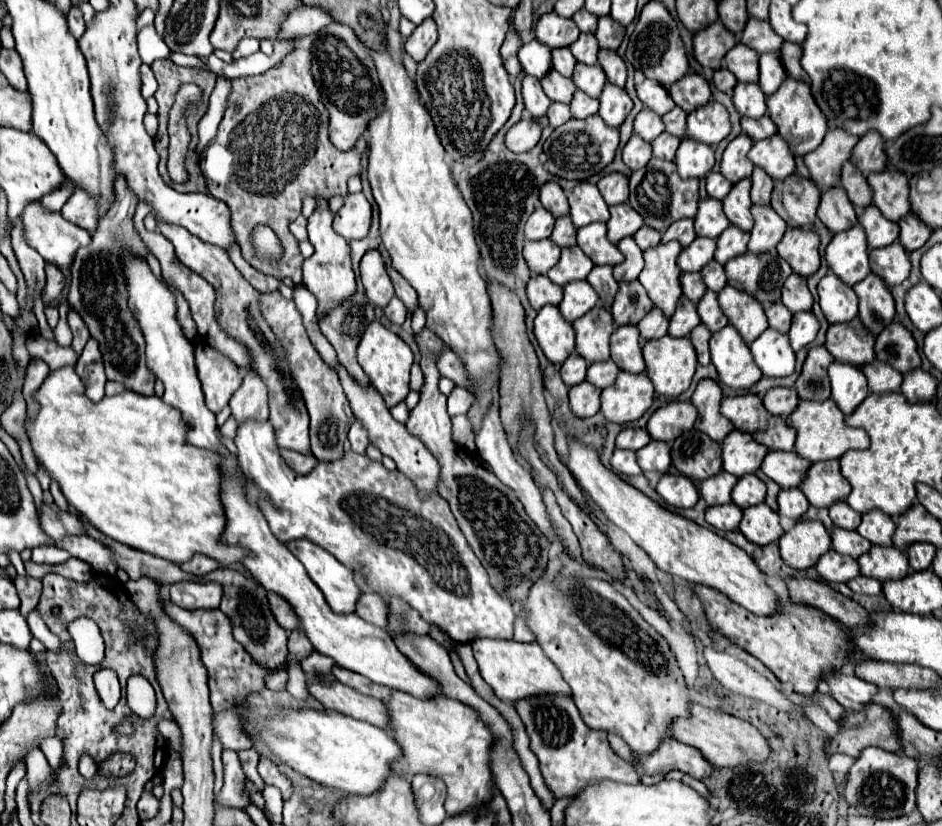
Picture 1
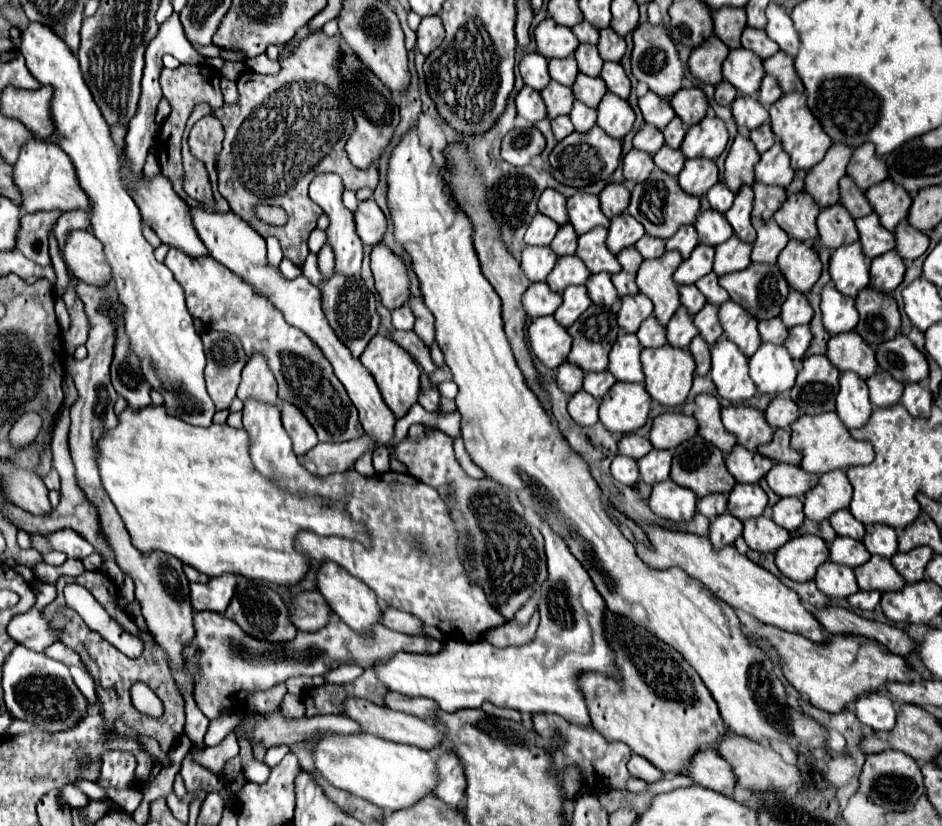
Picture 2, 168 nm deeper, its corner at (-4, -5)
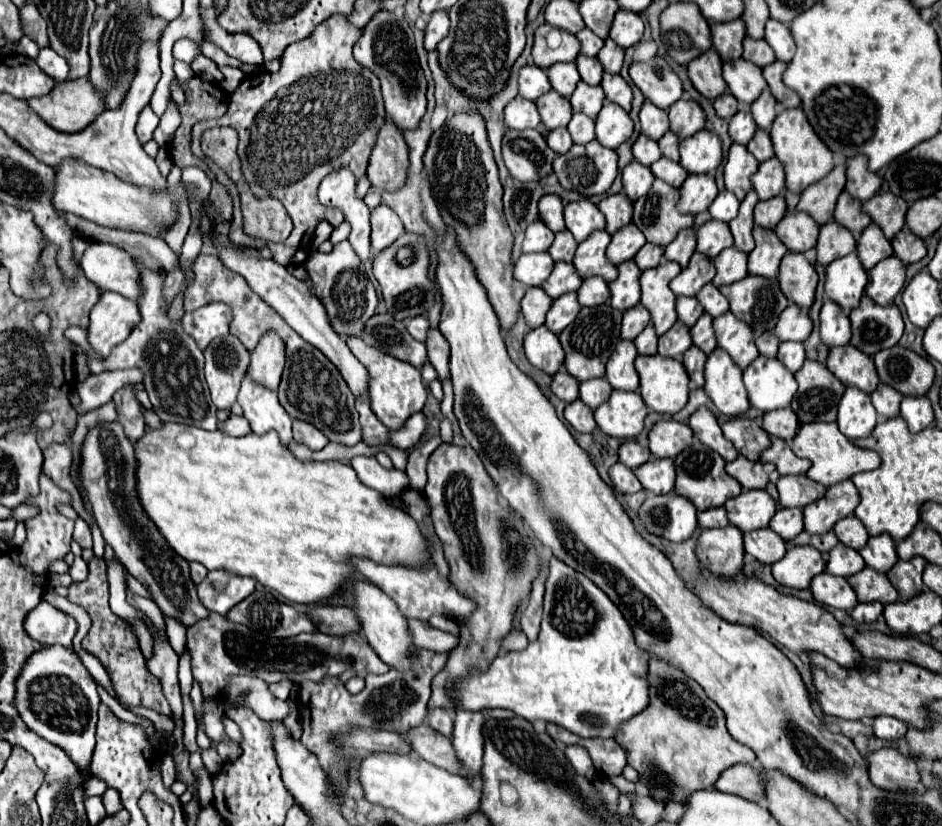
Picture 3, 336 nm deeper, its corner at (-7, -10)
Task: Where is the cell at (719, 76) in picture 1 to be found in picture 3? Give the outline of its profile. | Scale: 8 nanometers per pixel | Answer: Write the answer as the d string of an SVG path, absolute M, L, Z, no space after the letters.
M725 93L725 95L721 95L721 97L715 99L713 107L715 107L717 117L729 121L737 113L737 99L731 93Z

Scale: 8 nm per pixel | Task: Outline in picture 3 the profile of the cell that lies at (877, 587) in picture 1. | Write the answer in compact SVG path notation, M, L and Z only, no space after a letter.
M859 603L853 611L851 611L851 617L857 621L857 623L873 623L879 615L883 613L883 605L881 603Z

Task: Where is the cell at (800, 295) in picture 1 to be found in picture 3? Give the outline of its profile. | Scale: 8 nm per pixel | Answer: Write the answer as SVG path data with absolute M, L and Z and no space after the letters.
M789 303L789 307L779 315L775 335L779 341L805 341L811 329L811 319L795 303Z

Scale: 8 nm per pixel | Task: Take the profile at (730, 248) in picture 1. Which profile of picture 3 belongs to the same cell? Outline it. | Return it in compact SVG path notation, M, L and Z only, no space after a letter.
M735 247L723 249L715 259L715 277L713 277L713 285L721 287L721 285L729 285L735 283L743 277L747 277L747 255Z

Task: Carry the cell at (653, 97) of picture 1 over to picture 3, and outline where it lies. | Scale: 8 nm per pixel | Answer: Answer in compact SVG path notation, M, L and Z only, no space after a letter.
M645 101L641 111L639 111L639 119L641 119L641 133L659 141L665 131L669 131L669 117L667 111L655 107L653 103Z

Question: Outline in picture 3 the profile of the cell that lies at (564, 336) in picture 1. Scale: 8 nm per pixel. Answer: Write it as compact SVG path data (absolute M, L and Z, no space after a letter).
M545 325L525 335L523 349L529 363L547 375L555 375L561 369L563 359L565 359L565 353L557 335L551 333Z

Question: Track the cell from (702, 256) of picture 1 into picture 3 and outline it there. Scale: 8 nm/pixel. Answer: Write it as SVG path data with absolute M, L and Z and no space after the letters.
M693 253L689 267L683 269L671 283L671 291L675 295L697 295L703 285L707 285L715 277L713 261L707 255Z

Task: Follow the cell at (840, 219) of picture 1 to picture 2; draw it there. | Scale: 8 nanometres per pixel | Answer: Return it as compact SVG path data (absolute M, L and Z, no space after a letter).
M840 202L834 206L822 208L816 224L818 224L818 234L820 234L822 244L828 246L830 250L858 240L858 230L856 230L854 218Z

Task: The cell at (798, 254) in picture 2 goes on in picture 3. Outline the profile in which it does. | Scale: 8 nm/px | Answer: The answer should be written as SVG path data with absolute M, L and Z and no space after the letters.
M787 253L781 259L779 287L789 301L799 305L799 309L809 309L813 305L817 281L817 273L803 253Z

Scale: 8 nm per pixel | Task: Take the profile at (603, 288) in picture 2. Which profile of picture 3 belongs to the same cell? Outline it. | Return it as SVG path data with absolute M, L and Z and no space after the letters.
M589 277L583 281L583 285L577 289L577 299L581 305L603 305L609 299L609 287L599 277Z

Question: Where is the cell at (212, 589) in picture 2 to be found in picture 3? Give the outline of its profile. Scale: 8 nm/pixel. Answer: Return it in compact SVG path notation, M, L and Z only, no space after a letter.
M217 569L209 571L197 589L201 603L209 611L225 615L231 607L249 597L255 591L255 585L257 581L253 577L239 577L225 569Z

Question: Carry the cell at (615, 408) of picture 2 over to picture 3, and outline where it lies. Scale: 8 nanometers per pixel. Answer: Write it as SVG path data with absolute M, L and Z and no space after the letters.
M613 391L611 397L595 409L595 421L609 437L633 439L641 433L647 413L649 411L637 391Z

